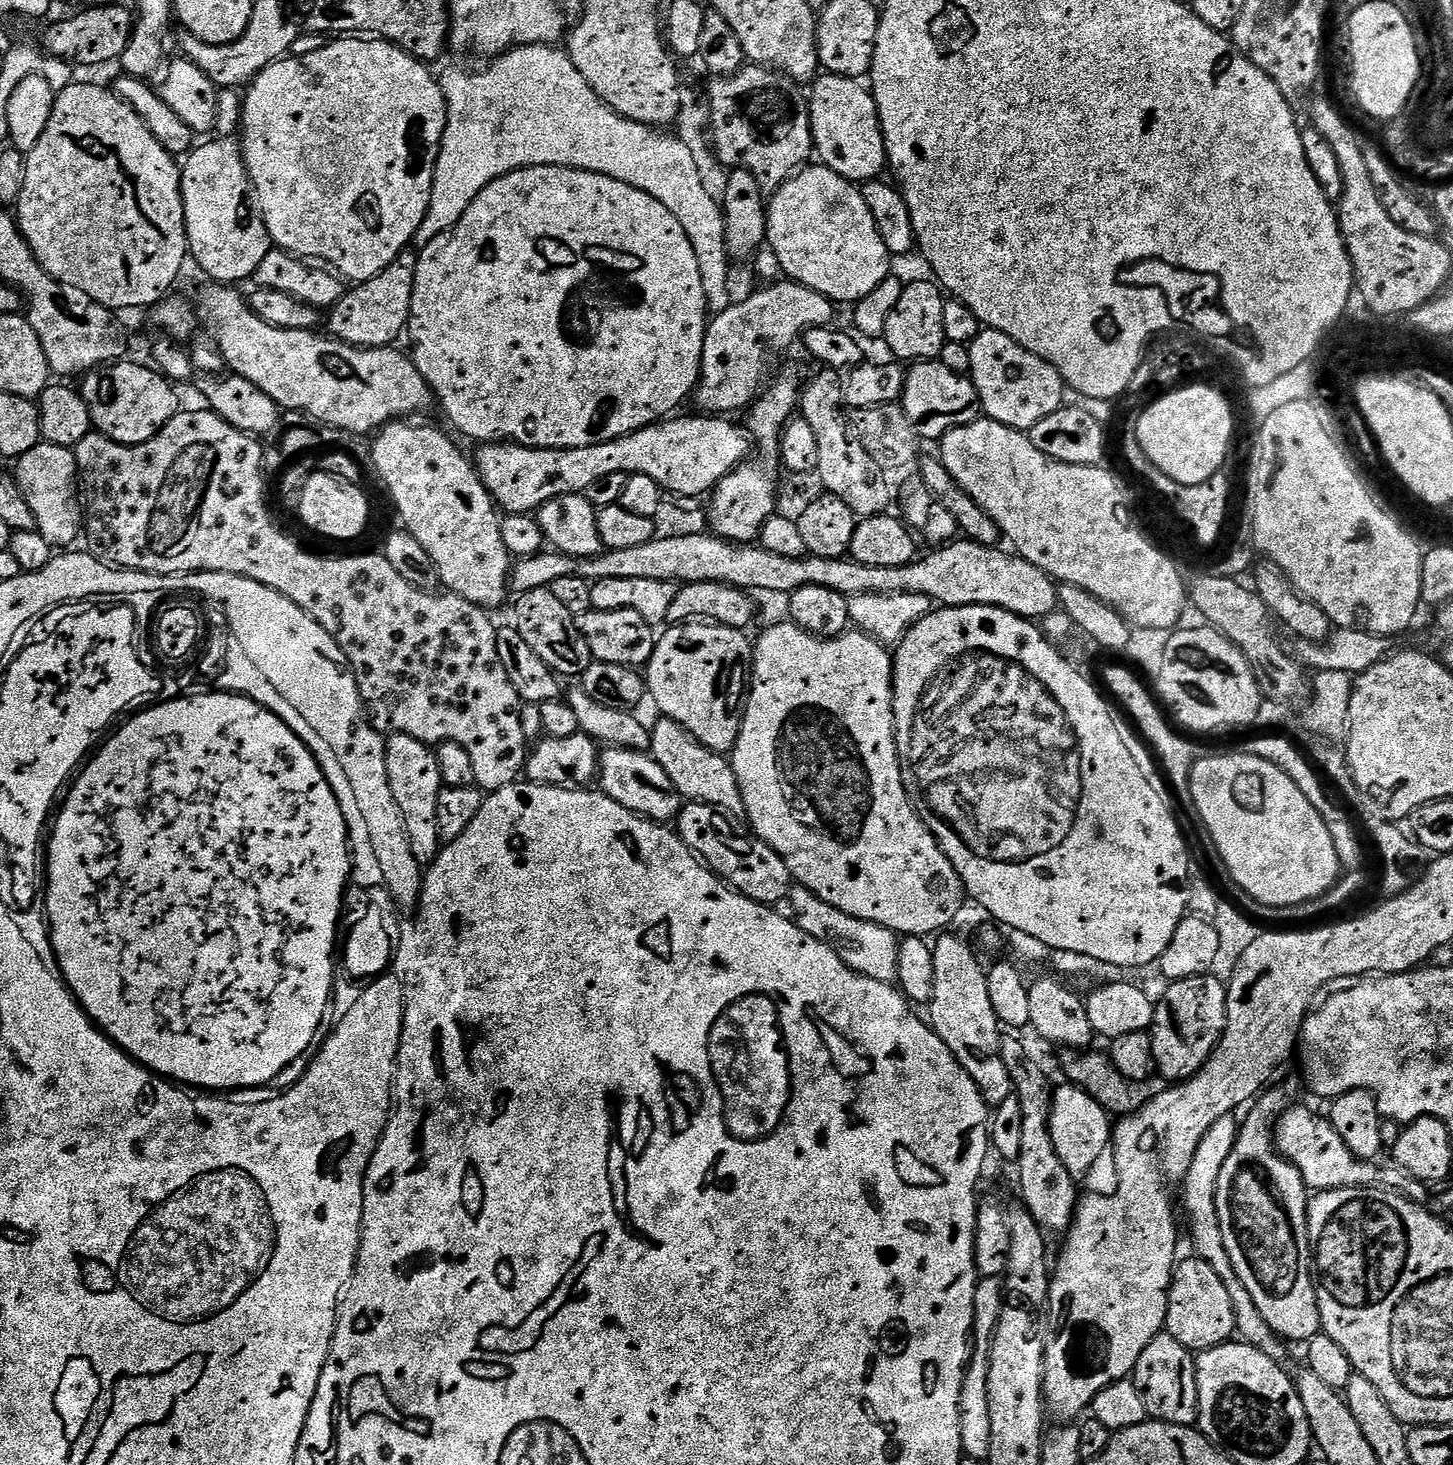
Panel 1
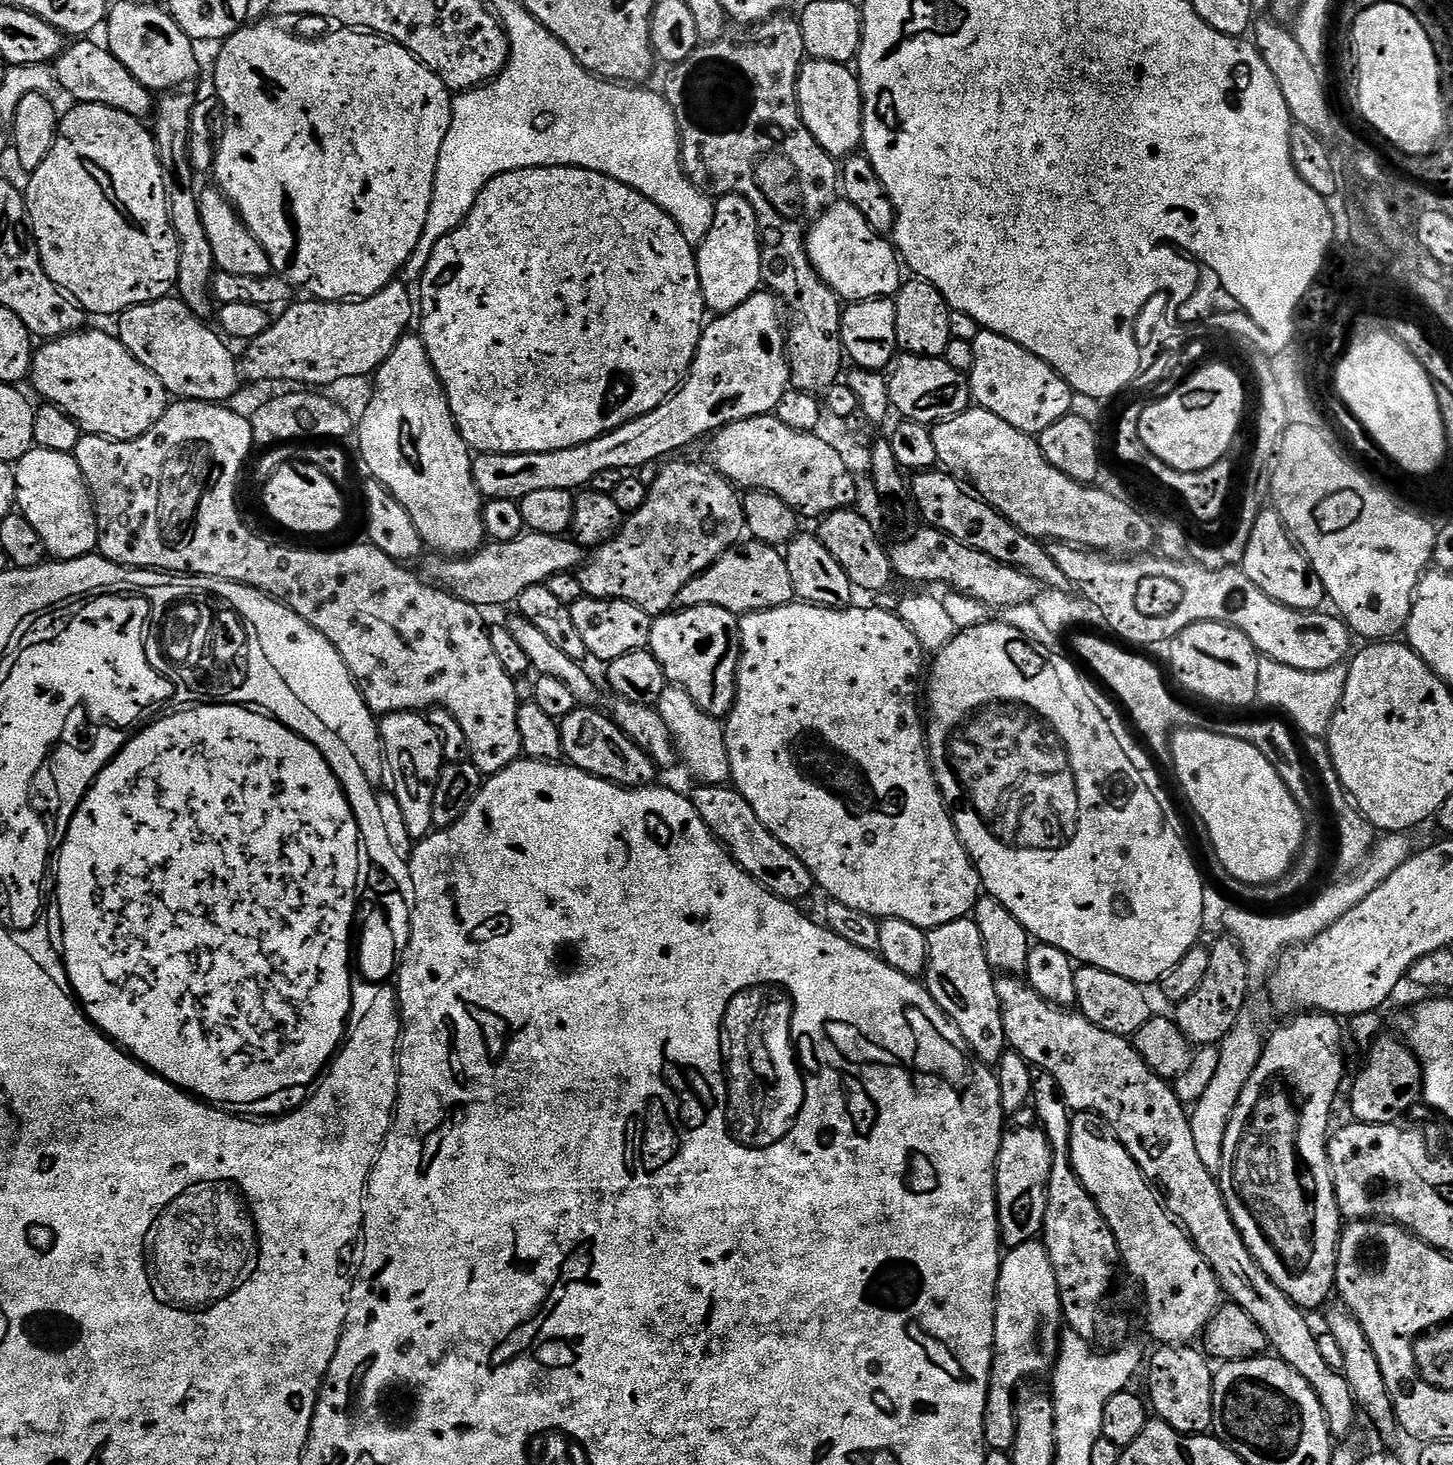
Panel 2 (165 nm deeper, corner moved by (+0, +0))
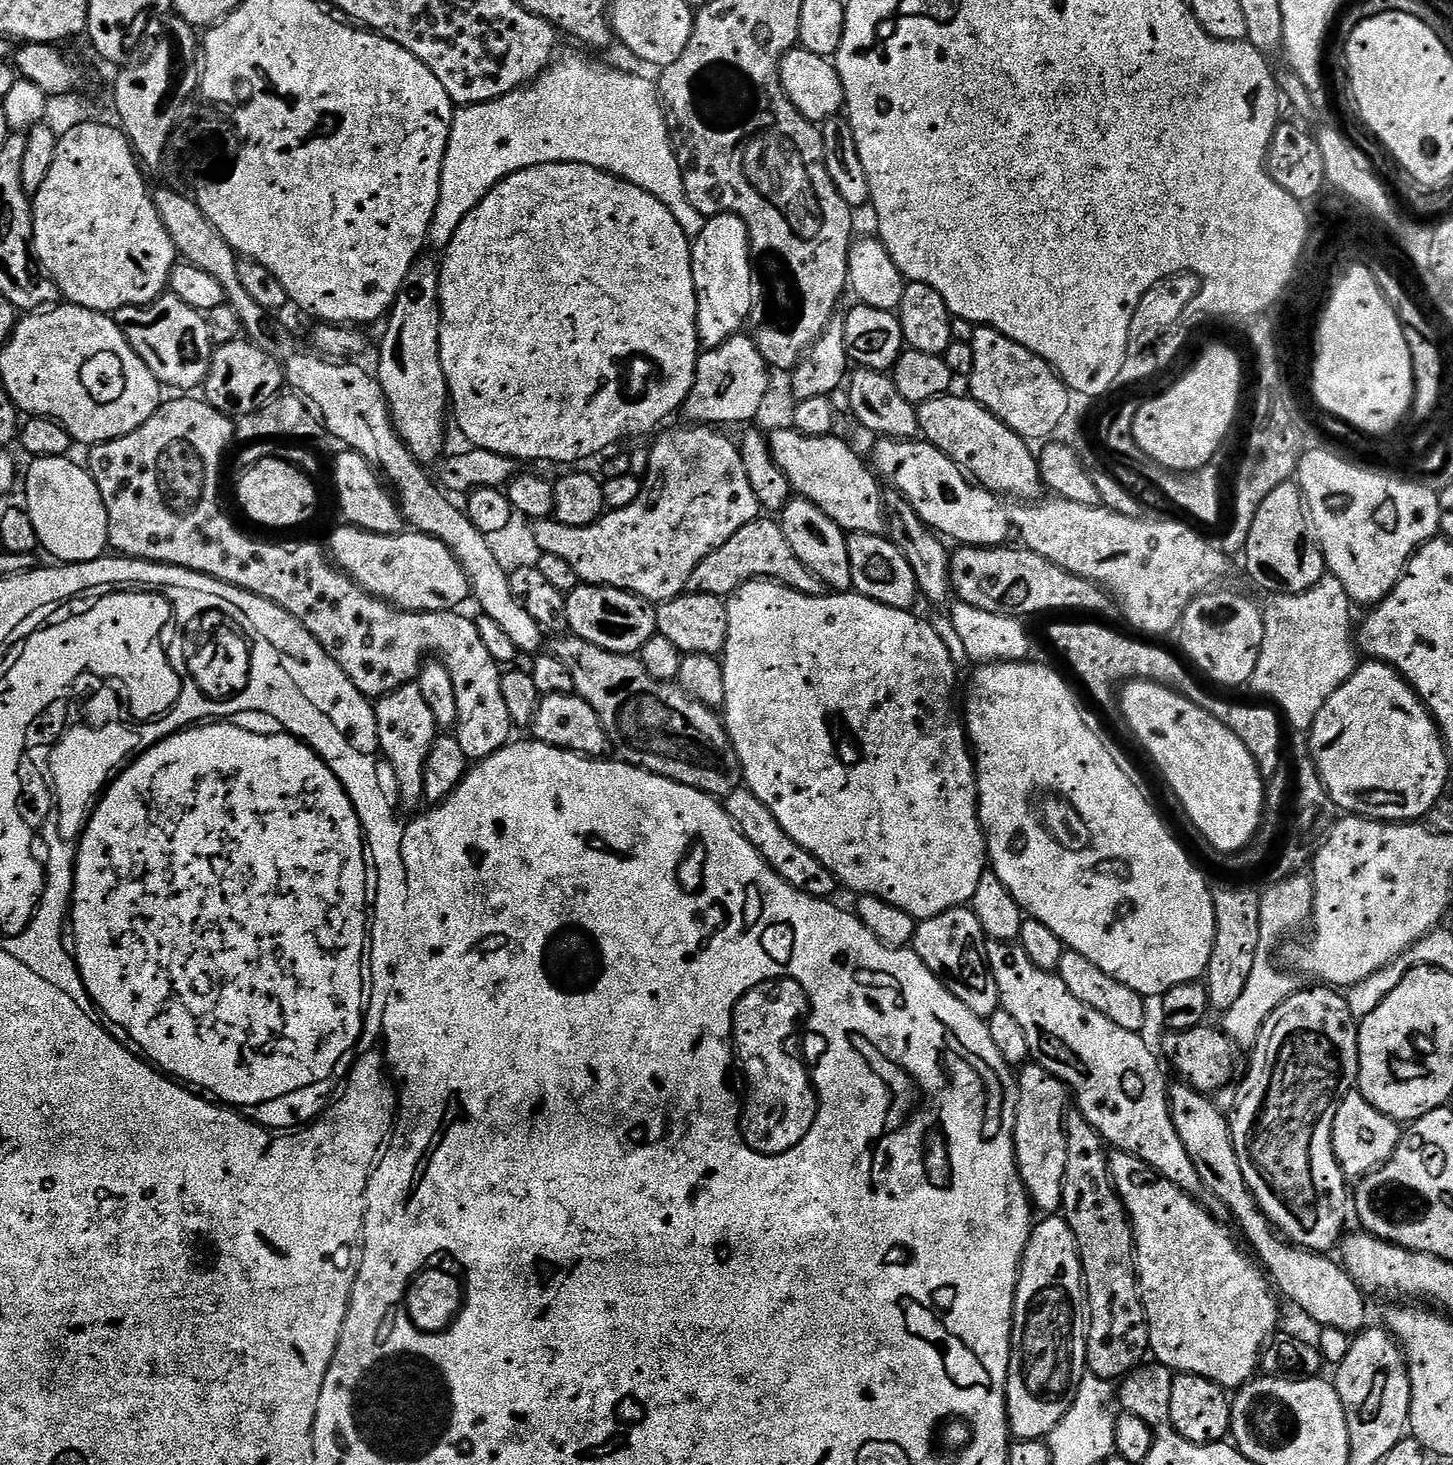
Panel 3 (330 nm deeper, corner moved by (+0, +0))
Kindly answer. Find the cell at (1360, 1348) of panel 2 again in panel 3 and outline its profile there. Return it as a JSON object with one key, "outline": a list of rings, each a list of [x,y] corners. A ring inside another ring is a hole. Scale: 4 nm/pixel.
{"outline":[[[1183,1082],[1171,1085],[1170,1107],[1178,1138],[1182,1138],[1186,1154],[1190,1154],[1194,1170],[1198,1170],[1201,1185],[1228,1207],[1229,1217],[1233,1221],[1236,1219],[1240,1227],[1239,1235],[1248,1239],[1249,1246],[1256,1251],[1255,1259],[1262,1265],[1279,1295],[1289,1296],[1320,1328],[1333,1328],[1349,1334],[1363,1332],[1369,1323],[1366,1293],[1350,1278],[1343,1266],[1331,1260],[1331,1255],[1297,1248],[1273,1228],[1258,1206],[1250,1186],[1246,1186],[1246,1178],[1242,1178],[1242,1166],[1238,1166],[1229,1117],[1205,1093],[1195,1092]]]}

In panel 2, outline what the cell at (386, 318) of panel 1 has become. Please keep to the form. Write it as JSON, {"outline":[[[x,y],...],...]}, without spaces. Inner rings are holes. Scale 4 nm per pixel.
{"outline":[[[393,282],[385,286],[382,290],[378,290],[378,294],[373,296],[365,296],[363,300],[354,300],[351,302],[341,302],[338,300],[314,300],[304,298],[301,304],[292,302],[283,309],[284,312],[280,317],[273,319],[268,325],[268,329],[262,334],[258,334],[258,338],[254,338],[247,345],[248,348],[244,352],[244,360],[239,361],[238,367],[242,373],[243,379],[248,380],[289,380],[292,386],[320,386],[316,384],[336,384],[339,380],[352,380],[355,376],[371,377],[376,369],[380,368],[386,362],[386,358],[390,358],[390,354],[394,350],[394,346],[398,346],[398,342],[409,331],[408,328],[414,324],[414,296],[410,293],[409,285],[403,282]]]}

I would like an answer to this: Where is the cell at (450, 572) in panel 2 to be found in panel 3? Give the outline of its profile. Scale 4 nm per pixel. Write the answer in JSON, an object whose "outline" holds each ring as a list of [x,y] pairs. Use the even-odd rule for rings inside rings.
{"outline":[[[343,527],[333,530],[332,537],[328,540],[327,551],[333,565],[346,573],[351,580],[355,580],[356,585],[365,592],[384,600],[394,608],[403,608],[406,612],[450,612],[459,609],[459,604],[464,599],[469,599],[470,585],[466,574],[453,552],[440,540],[415,530],[405,530],[397,536],[383,536],[363,532],[360,528]]]}

